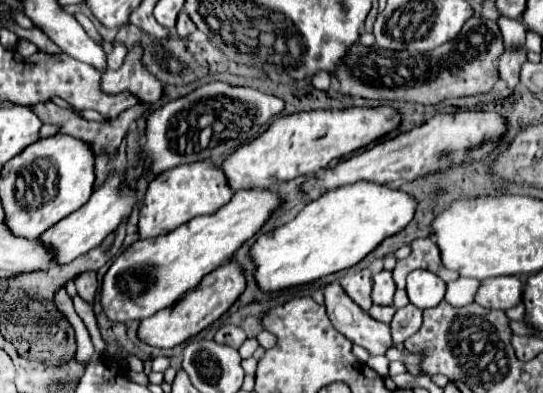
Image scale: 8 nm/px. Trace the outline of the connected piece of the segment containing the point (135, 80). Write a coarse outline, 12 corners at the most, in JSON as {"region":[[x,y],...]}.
{"region":[[136,43],[116,71],[102,75],[106,93],[130,91],[144,103],[162,97],[162,83],[144,67]]}

